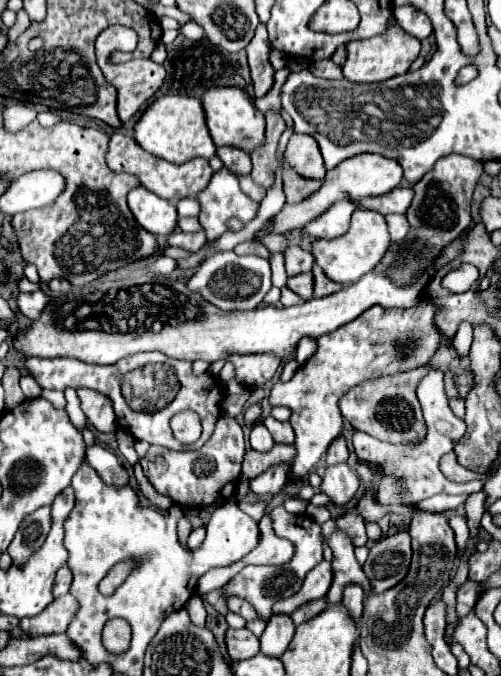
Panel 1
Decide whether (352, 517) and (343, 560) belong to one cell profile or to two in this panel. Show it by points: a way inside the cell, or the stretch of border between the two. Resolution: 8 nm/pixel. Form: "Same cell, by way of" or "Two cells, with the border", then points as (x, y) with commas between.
Two cells, with the border (338, 529), (343, 530), (346, 534), (348, 534), (348, 536), (350, 536), (352, 544), (355, 547)

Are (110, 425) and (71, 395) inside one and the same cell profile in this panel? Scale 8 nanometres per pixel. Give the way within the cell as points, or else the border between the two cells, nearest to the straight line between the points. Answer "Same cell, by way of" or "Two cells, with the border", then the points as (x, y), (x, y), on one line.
Two cells, with the border (78, 389), (78, 396), (80, 398), (81, 408), (84, 411), (84, 414), (86, 415), (89, 425)

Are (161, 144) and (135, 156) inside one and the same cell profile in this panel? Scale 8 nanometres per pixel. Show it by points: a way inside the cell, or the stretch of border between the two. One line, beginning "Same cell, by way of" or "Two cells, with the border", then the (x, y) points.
Two cells, with the border (134, 137), (136, 142), (146, 152), (172, 164), (185, 164), (199, 157), (207, 158), (209, 161)

